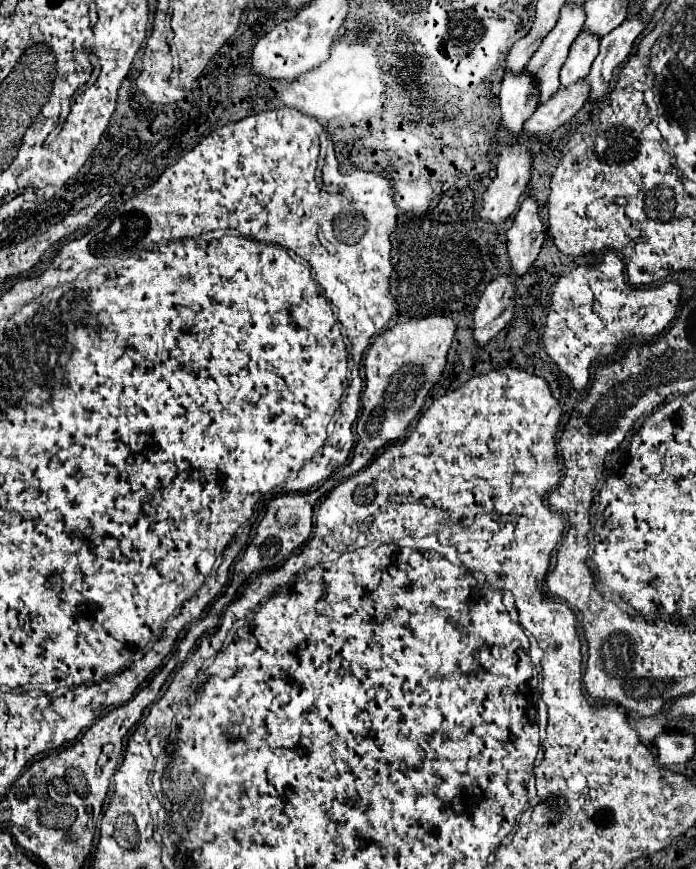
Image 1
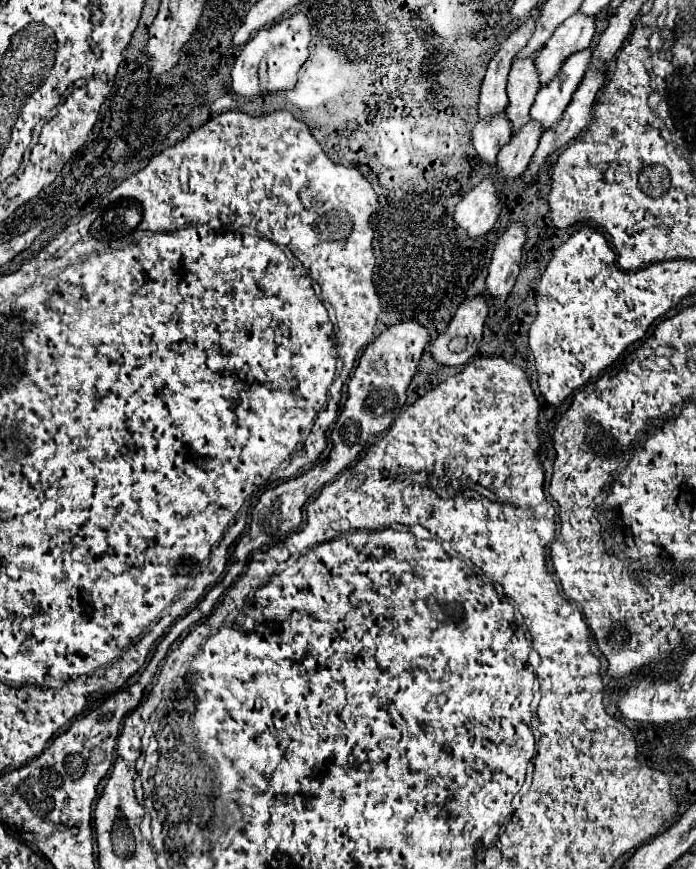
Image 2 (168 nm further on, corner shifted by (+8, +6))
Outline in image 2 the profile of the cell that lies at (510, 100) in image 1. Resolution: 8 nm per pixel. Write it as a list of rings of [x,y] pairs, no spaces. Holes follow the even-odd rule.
[[[500,113],[490,123],[478,121],[474,125],[474,129],[472,129],[472,143],[476,147],[480,163],[490,165],[490,167],[496,163],[498,151],[510,141],[512,127],[508,123],[510,121],[508,121],[506,113]]]

